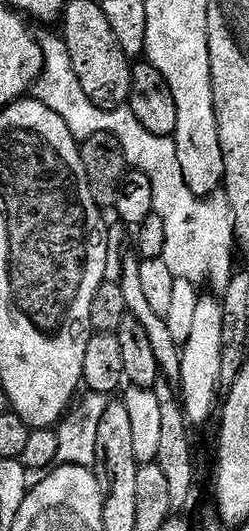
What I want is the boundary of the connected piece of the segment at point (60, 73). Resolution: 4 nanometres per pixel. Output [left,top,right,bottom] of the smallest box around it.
[37,32,233,286]

